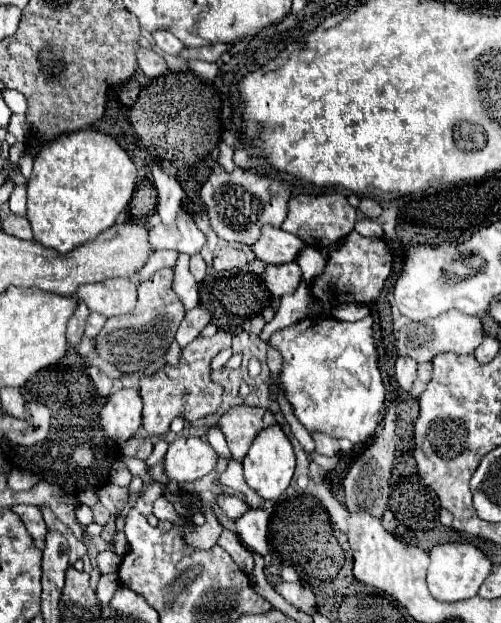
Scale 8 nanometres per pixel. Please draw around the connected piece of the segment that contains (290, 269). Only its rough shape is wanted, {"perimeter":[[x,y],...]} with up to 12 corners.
{"perimeter":[[295,262],[265,266],[273,296],[295,292],[301,270]]}

